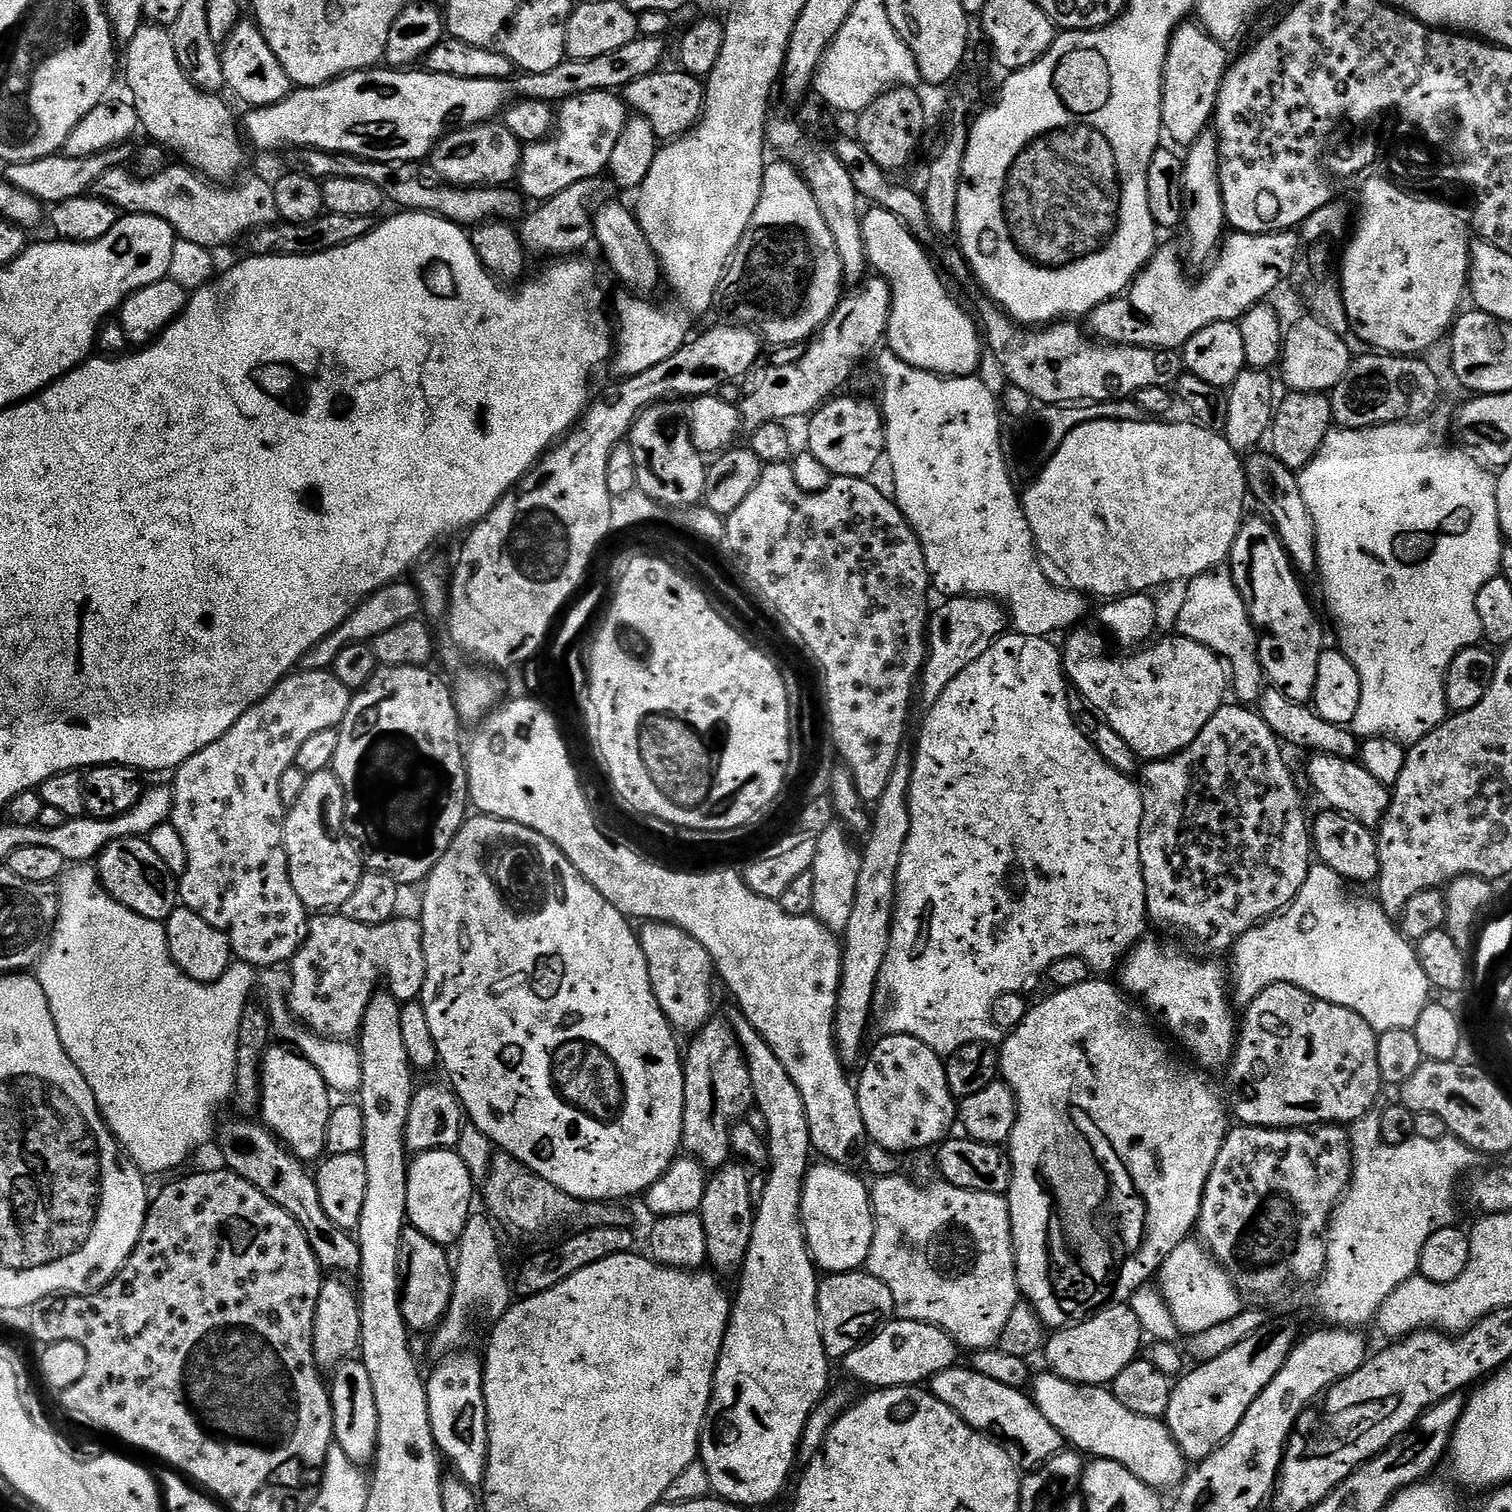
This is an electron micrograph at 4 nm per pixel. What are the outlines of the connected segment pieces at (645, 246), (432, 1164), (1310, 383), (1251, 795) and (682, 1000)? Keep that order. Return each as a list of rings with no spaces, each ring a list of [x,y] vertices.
[[[604,204],[595,209],[592,217],[592,234],[595,247],[600,247],[606,263],[612,267],[612,272],[625,284],[629,293],[641,298],[655,297],[655,292],[662,285],[660,263],[656,261],[652,247],[642,234],[636,213],[624,204]]]
[[[440,1149],[417,1153],[409,1163],[407,1178],[407,1214],[411,1227],[425,1234],[436,1244],[452,1246],[459,1240],[472,1212],[472,1192],[475,1183],[469,1168],[455,1149]]]
[[[1305,315],[1305,320],[1297,322],[1284,333],[1284,347],[1280,349],[1278,373],[1284,379],[1289,393],[1318,392],[1331,393],[1333,388],[1346,378],[1354,357],[1346,348],[1346,342],[1328,326],[1323,319],[1315,315]]]
[[[1236,702],[1225,703],[1202,726],[1198,738],[1190,742],[1188,748],[1183,748],[1177,756],[1167,760],[1150,760],[1139,769],[1138,783],[1142,794],[1142,830],[1140,831],[1140,861],[1142,862],[1142,878],[1146,882],[1146,906],[1148,919],[1160,928],[1176,928],[1184,936],[1189,936],[1196,944],[1205,948],[1205,953],[1227,953],[1242,938],[1258,924],[1272,919],[1287,908],[1289,902],[1302,890],[1302,882],[1306,882],[1306,874],[1314,863],[1314,849],[1309,825],[1304,824],[1304,804],[1300,801],[1300,792],[1296,789],[1296,780],[1280,753],[1281,741],[1266,726],[1259,711]]]
[[[644,922],[639,925],[638,935],[642,954],[646,956],[650,986],[654,998],[658,998],[658,1006],[662,1006],[673,1029],[687,1034],[699,1032],[703,1024],[713,1019],[715,1012],[712,1011],[716,1008],[715,984],[718,984],[718,977],[710,954],[706,954],[703,946],[676,924]]]

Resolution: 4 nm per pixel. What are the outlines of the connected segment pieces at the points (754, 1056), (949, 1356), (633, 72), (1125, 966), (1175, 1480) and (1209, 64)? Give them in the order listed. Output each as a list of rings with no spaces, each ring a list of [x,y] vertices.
[[[735,1006],[729,1008],[729,1012],[726,1013],[726,1019],[732,1028],[733,1034],[736,1036],[736,1040],[744,1050],[744,1061],[750,1070],[750,1086],[752,1087],[752,1099],[754,1101],[755,1111],[759,1112],[762,1118],[766,1118],[764,1132],[766,1133],[766,1143],[768,1146],[768,1162],[766,1168],[769,1172],[766,1172],[764,1176],[766,1190],[762,1190],[762,1198],[755,1205],[756,1217],[754,1218],[754,1234],[750,1234],[750,1246],[746,1250],[746,1258],[738,1272],[738,1277],[740,1276],[740,1289],[734,1292],[732,1317],[728,1323],[728,1329],[724,1335],[724,1341],[722,1342],[720,1357],[716,1363],[716,1373],[712,1375],[712,1397],[708,1403],[708,1409],[704,1415],[704,1425],[700,1431],[700,1455],[698,1460],[699,1463],[706,1466],[706,1474],[710,1474],[712,1492],[715,1493],[719,1499],[730,1504],[741,1505],[745,1509],[748,1509],[760,1508],[763,1504],[768,1504],[771,1500],[778,1499],[780,1491],[787,1486],[788,1475],[792,1472],[792,1466],[798,1462],[800,1439],[804,1436],[804,1430],[808,1425],[810,1414],[829,1391],[828,1364],[830,1364],[830,1358],[826,1354],[824,1343],[822,1342],[818,1306],[816,1305],[818,1302],[818,1290],[820,1289],[818,1269],[816,1265],[812,1263],[812,1253],[808,1251],[808,1240],[804,1236],[804,1218],[800,1214],[804,1178],[808,1174],[810,1161],[814,1156],[812,1139],[810,1138],[810,1122],[806,1118],[806,1102],[802,1102],[802,1094],[798,1090],[798,1086],[794,1086],[794,1082],[790,1079],[790,1074],[786,1074],[782,1062],[778,1062],[778,1054],[774,1054],[774,1050],[770,1050],[766,1038],[762,1038],[762,1034],[758,1034],[758,1030],[754,1030],[752,1023],[746,1019],[739,1008]]]
[[[893,1318],[872,1333],[863,1344],[842,1358],[844,1368],[860,1384],[872,1390],[920,1386],[957,1363],[958,1345],[946,1330],[926,1322]]]
[[[640,36],[634,42],[622,46],[622,50],[613,50],[611,54],[602,54],[598,58],[585,60],[565,59],[558,62],[551,70],[542,74],[525,72],[513,75],[506,80],[471,80],[470,78],[450,78],[450,74],[434,74],[423,70],[393,70],[387,66],[369,68],[363,72],[352,72],[349,76],[340,76],[328,84],[317,88],[296,88],[282,102],[265,108],[252,108],[249,116],[242,120],[242,132],[247,143],[264,152],[275,148],[291,150],[293,148],[313,148],[323,152],[350,154],[360,160],[374,162],[420,162],[431,153],[440,139],[447,136],[450,129],[471,128],[474,124],[487,124],[495,121],[504,109],[517,104],[520,100],[546,102],[558,106],[564,100],[578,94],[591,92],[619,93],[630,82],[646,78],[646,74],[657,71],[664,60],[663,39],[655,40]]]
[[[1148,939],[1137,940],[1119,965],[1119,987],[1131,999],[1143,1005],[1162,1028],[1164,1023],[1163,1031],[1173,1041],[1176,1039],[1205,1073],[1213,1074],[1219,1068],[1220,1071],[1227,1069],[1232,1062],[1232,1052],[1236,1049],[1238,1016],[1232,1013],[1230,976],[1225,965],[1223,968],[1216,958],[1195,960],[1179,952],[1172,944],[1159,944],[1156,940]]]
[[[1049,1371],[1043,1375],[1031,1381],[1032,1401],[1075,1451],[1118,1462],[1126,1466],[1130,1474],[1157,1490],[1175,1489],[1183,1481],[1186,1461],[1163,1419],[1143,1417],[1128,1410],[1107,1387],[1075,1384]]]
[[[1196,22],[1181,24],[1172,35],[1164,63],[1162,122],[1163,135],[1167,139],[1169,136],[1173,145],[1193,144],[1200,135],[1209,131],[1214,120],[1220,83],[1230,63],[1230,56],[1224,52],[1227,52],[1225,45],[1214,42]]]

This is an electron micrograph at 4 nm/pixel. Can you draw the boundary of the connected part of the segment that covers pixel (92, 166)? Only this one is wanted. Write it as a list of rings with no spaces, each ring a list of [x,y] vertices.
[[[121,146],[112,148],[109,152],[103,152],[90,158],[70,158],[63,154],[38,158],[34,162],[22,162],[21,164],[7,165],[2,172],[3,179],[8,180],[10,186],[22,190],[22,194],[30,194],[44,206],[55,206],[66,202],[70,198],[78,198],[85,195],[91,189],[98,177],[106,174],[106,170],[119,168],[125,163],[129,149]]]

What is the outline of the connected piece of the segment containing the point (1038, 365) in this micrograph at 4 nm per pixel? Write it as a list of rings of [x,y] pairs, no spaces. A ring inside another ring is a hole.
[[[989,300],[982,301],[983,303],[978,308],[978,322],[981,326],[984,340],[987,349],[996,356],[998,363],[1002,368],[1002,372],[1005,374],[1007,383],[1011,387],[1017,388],[1018,390],[1024,390],[1026,394],[1032,397],[1033,401],[1039,402],[1041,405],[1075,405],[1077,402],[1097,402],[1105,400],[1127,400],[1135,397],[1136,393],[1146,390],[1148,387],[1158,387],[1167,385],[1168,376],[1164,372],[1160,372],[1160,360],[1155,351],[1151,348],[1134,348],[1132,346],[1121,346],[1118,344],[1106,344],[1103,342],[1097,342],[1095,339],[1090,338],[1089,333],[1085,331],[1083,327],[1080,328],[1079,323],[1076,322],[1060,322],[1055,326],[1044,326],[1039,330],[1029,330],[1027,327],[1021,326],[1016,323],[1003,309],[998,308],[993,302]]]

